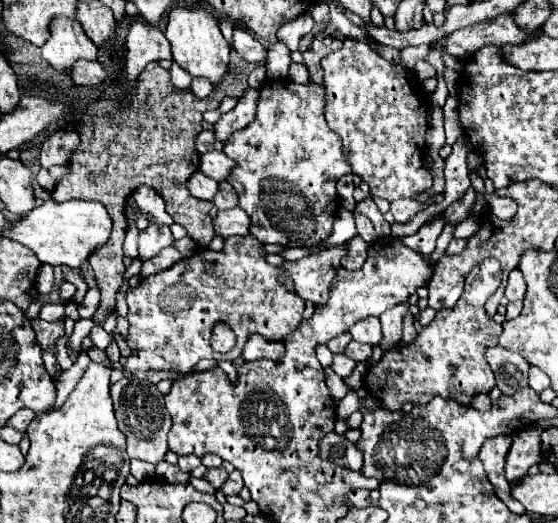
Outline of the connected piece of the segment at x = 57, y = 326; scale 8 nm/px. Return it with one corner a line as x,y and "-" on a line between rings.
33,321
33,329
37,331
37,343
41,345
41,349
47,351
55,351
55,341
65,335
65,327
63,323
47,323
47,321

